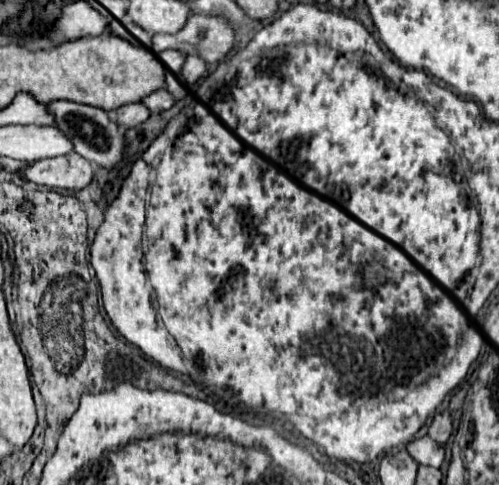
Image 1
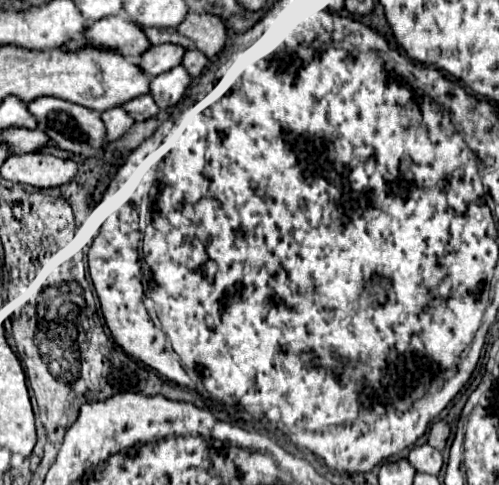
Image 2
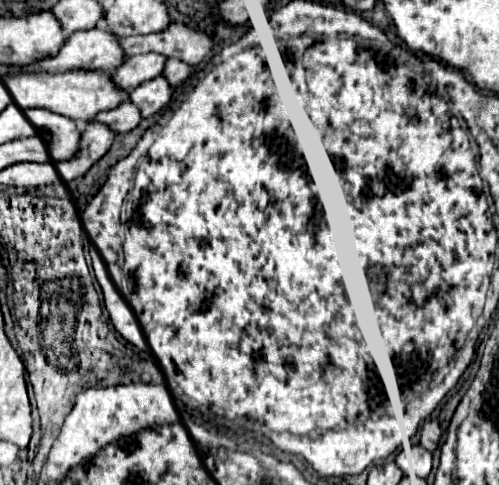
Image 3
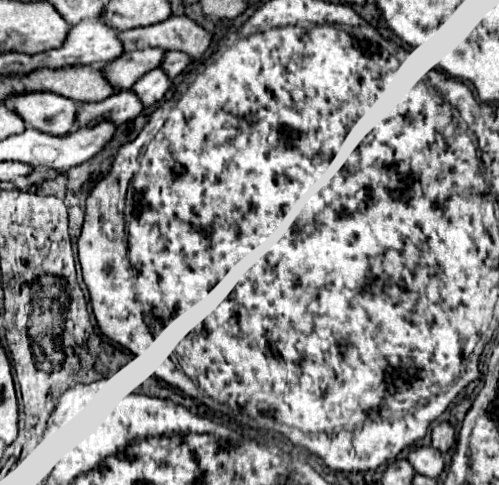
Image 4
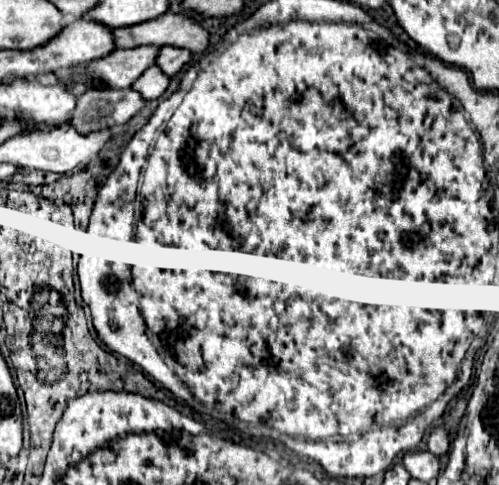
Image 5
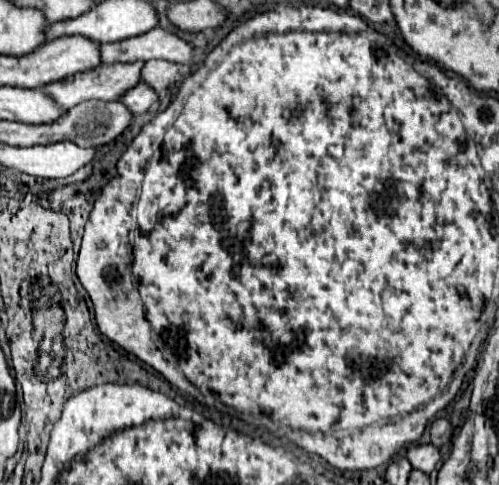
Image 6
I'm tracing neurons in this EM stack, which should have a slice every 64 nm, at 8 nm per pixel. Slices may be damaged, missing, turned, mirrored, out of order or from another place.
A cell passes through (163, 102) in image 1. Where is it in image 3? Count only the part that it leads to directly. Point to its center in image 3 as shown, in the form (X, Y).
(123, 119)

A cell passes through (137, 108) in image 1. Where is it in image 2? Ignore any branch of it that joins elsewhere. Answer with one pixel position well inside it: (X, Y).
(118, 122)

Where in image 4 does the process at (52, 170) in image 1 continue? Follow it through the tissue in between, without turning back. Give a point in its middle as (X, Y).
(8, 171)

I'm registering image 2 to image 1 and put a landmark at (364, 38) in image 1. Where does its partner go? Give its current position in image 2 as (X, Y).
(376, 39)

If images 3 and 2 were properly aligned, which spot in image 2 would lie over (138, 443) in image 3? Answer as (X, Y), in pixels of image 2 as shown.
(140, 451)

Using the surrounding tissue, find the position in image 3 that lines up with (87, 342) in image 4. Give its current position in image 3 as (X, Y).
(99, 342)

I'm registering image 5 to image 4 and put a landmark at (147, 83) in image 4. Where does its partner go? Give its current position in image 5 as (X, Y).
(155, 76)

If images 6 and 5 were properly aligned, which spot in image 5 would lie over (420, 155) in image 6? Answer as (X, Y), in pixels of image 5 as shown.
(422, 148)

